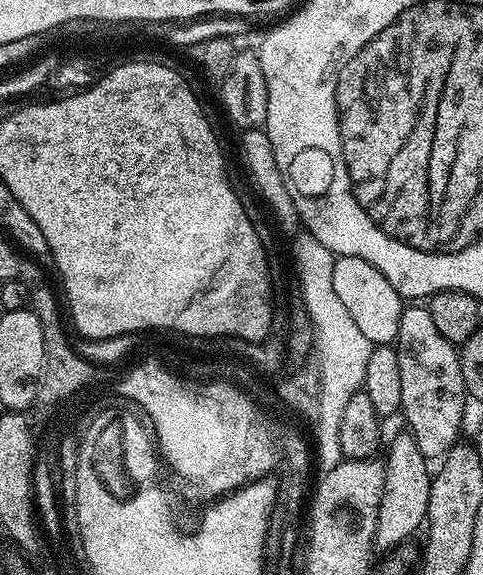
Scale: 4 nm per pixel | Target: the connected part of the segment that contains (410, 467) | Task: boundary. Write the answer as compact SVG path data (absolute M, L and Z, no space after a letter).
M402 430L391 440L385 455L385 486L379 495L379 521L375 527L375 548L395 550L408 543L407 539L415 531L424 527L429 506L429 490L431 489L432 469L429 462L417 450L417 442L410 431Z

